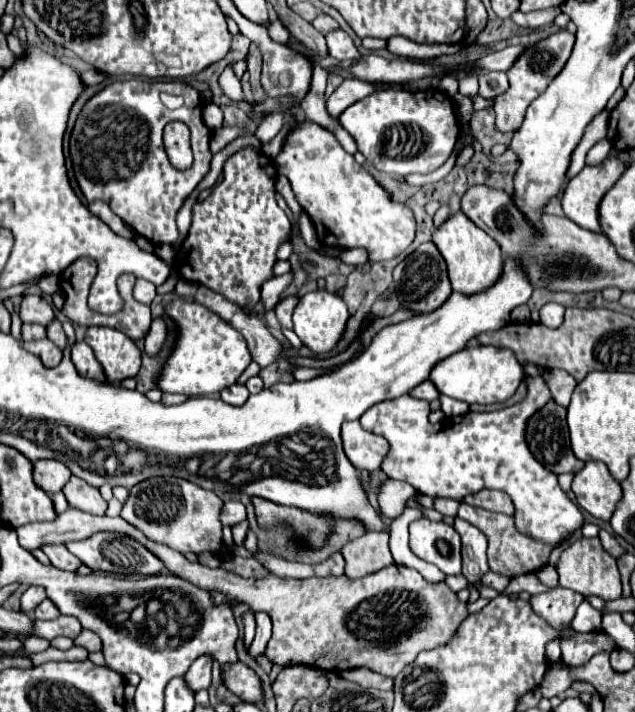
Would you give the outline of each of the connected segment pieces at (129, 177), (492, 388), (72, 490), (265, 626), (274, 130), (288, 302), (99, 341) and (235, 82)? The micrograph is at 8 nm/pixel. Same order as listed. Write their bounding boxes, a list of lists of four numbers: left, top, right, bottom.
[[71,80,213,244],[429,346,523,404],[63,476,107,516],[249,612,271,658],[255,112,285,144],[275,296,299,328],[85,326,141,384],[218,64,244,101]]

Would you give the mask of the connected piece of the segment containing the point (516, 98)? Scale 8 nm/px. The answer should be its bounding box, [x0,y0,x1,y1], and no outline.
[495,30,575,132]

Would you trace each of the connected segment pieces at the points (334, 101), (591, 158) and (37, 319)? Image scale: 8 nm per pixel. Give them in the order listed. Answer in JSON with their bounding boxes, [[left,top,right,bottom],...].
[[327,78,377,116],[587,138,611,166],[19,296,55,326]]

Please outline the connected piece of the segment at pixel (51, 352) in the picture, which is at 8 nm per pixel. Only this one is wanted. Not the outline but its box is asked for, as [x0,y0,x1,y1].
[23,338,63,366]

